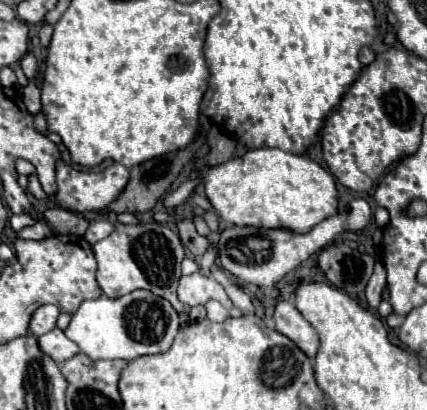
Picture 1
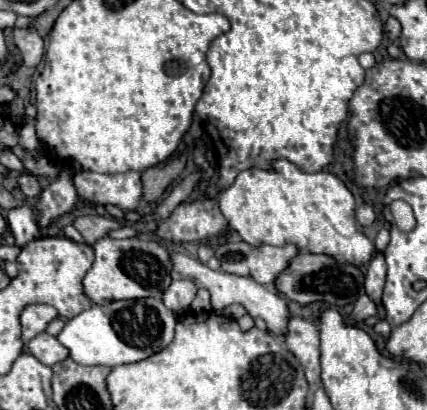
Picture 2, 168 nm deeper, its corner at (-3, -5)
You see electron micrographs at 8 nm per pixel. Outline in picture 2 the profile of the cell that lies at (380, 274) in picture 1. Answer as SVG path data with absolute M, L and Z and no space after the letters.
M360 295L356 305L354 305L354 311L352 311L352 317L356 321L364 321L368 317L374 317L378 313L376 309L376 303L372 303L372 299L368 299L368 295Z

